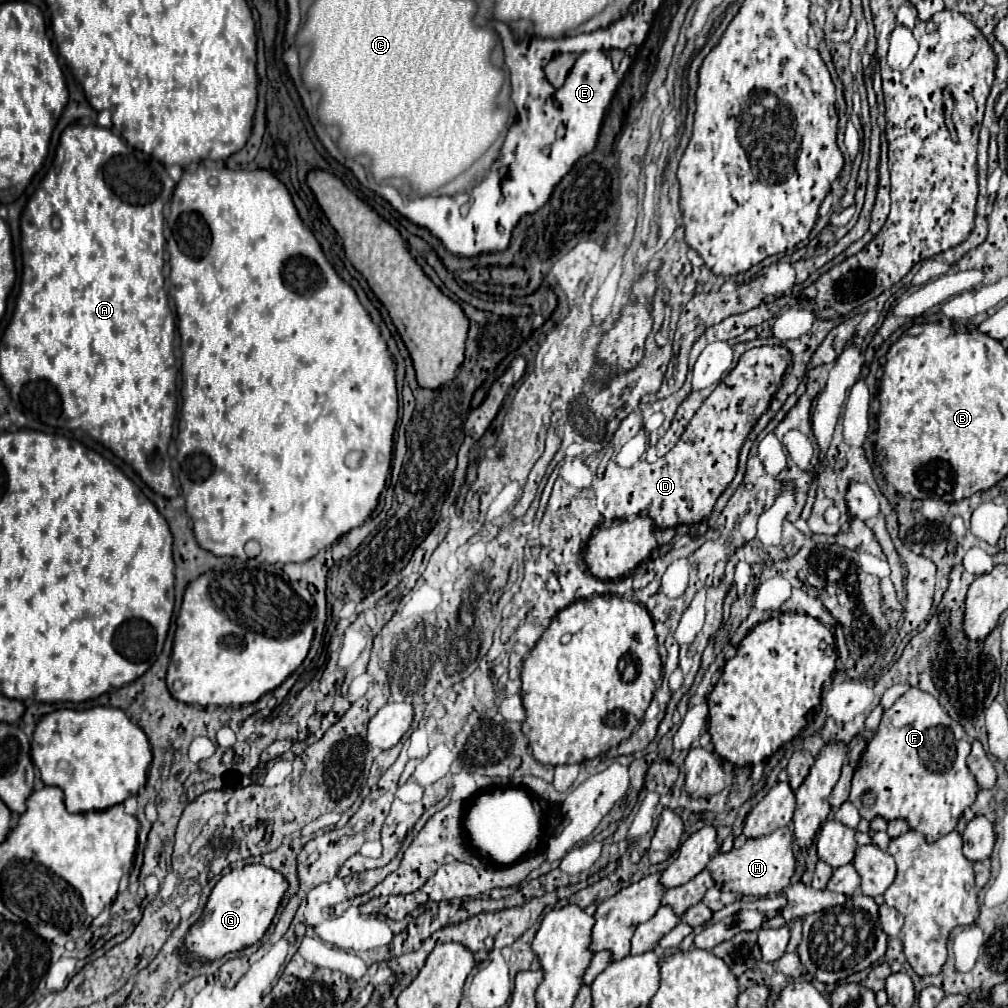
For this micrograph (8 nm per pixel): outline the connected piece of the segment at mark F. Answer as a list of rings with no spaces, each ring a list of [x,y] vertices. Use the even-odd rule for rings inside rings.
[[[911,687],[893,707],[885,709],[879,731],[867,743],[855,769],[849,801],[867,821],[873,817],[905,819],[909,829],[925,835],[927,843],[935,843],[955,829],[963,809],[977,797],[979,787],[965,763],[969,751],[971,743],[963,727],[947,715],[933,695]],[[865,791],[877,795],[873,807],[861,805],[861,793]]]

